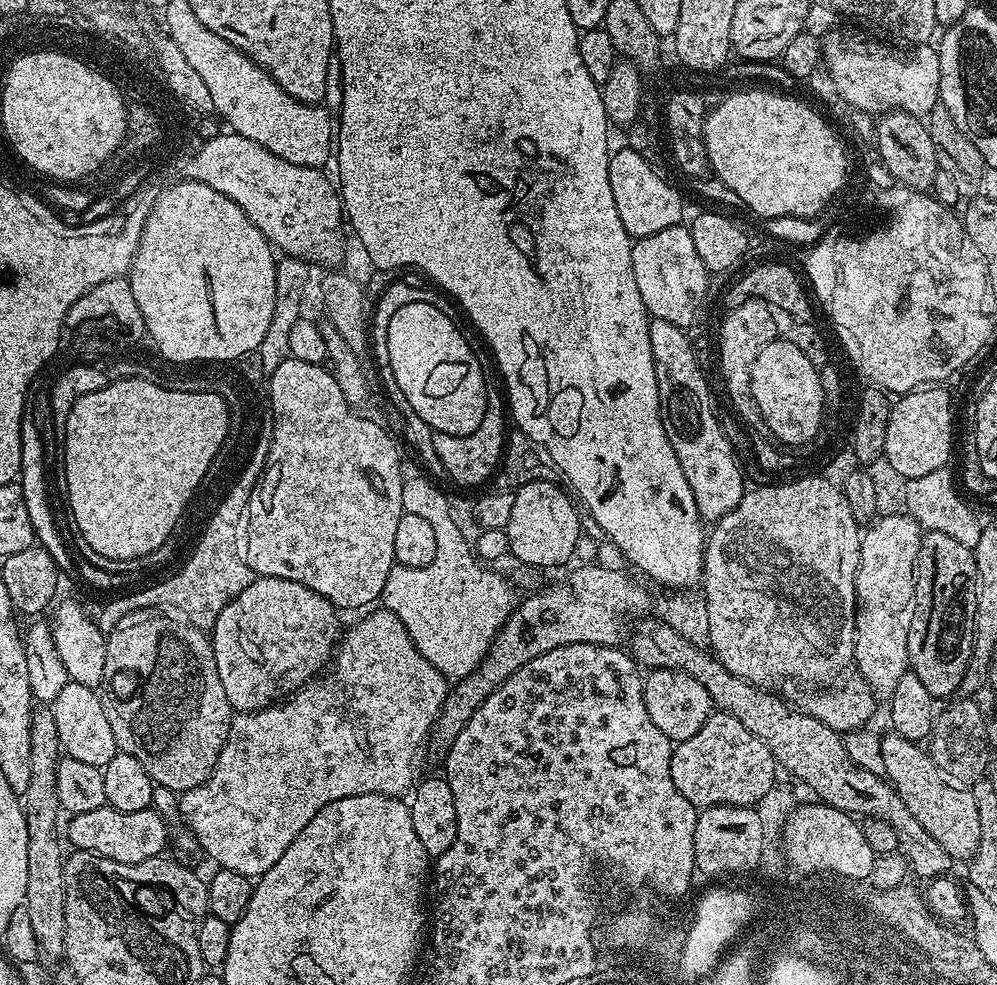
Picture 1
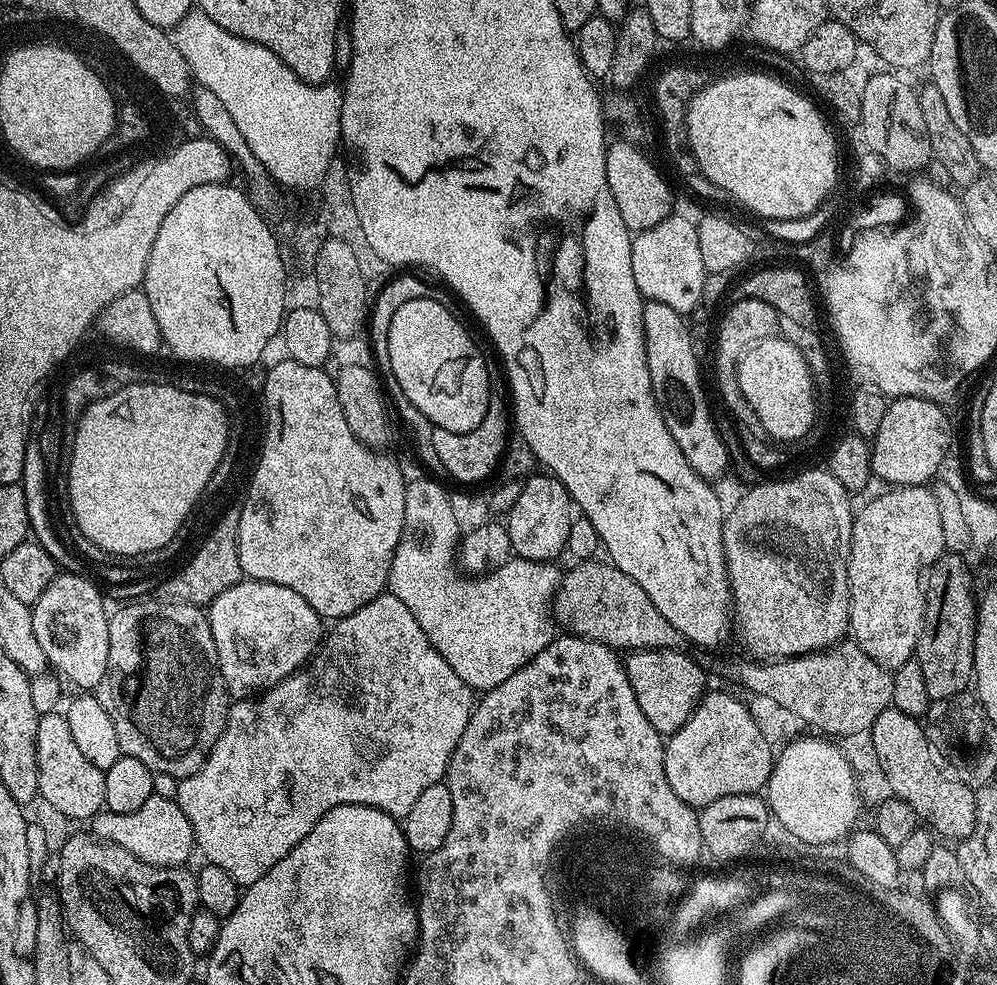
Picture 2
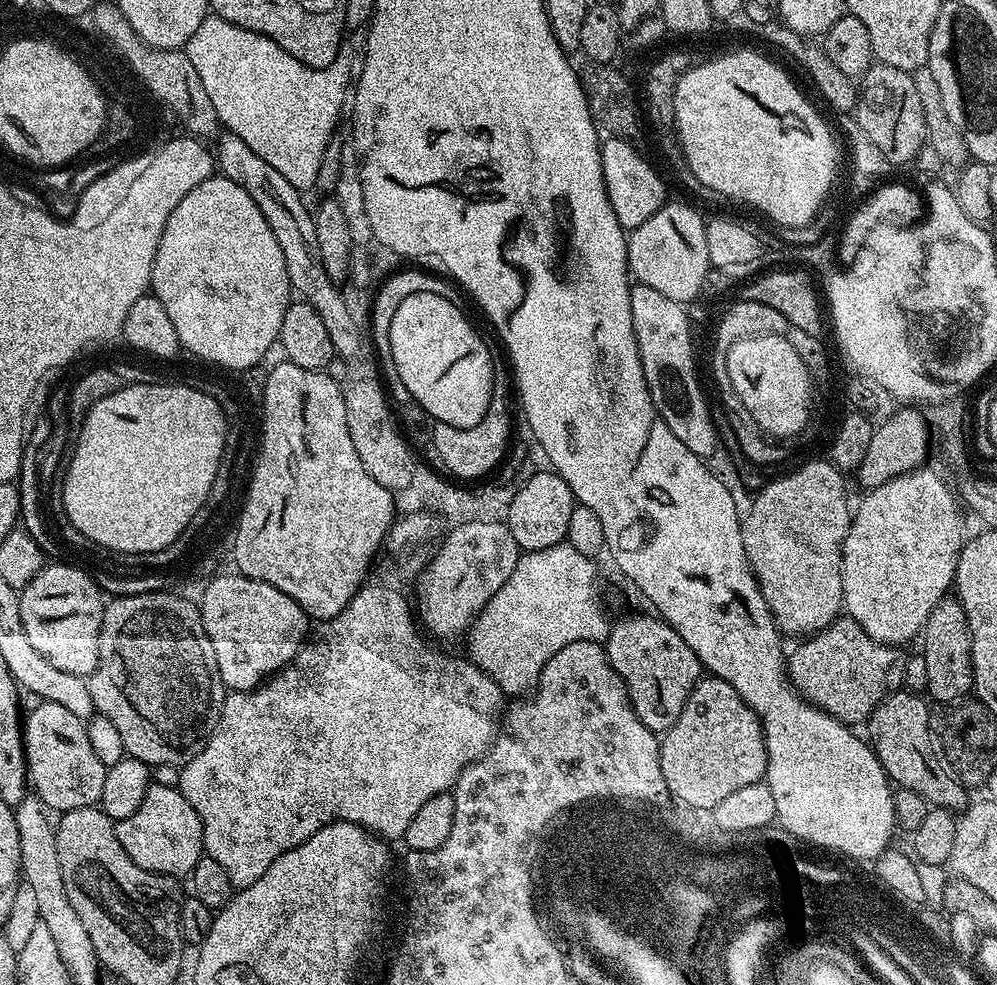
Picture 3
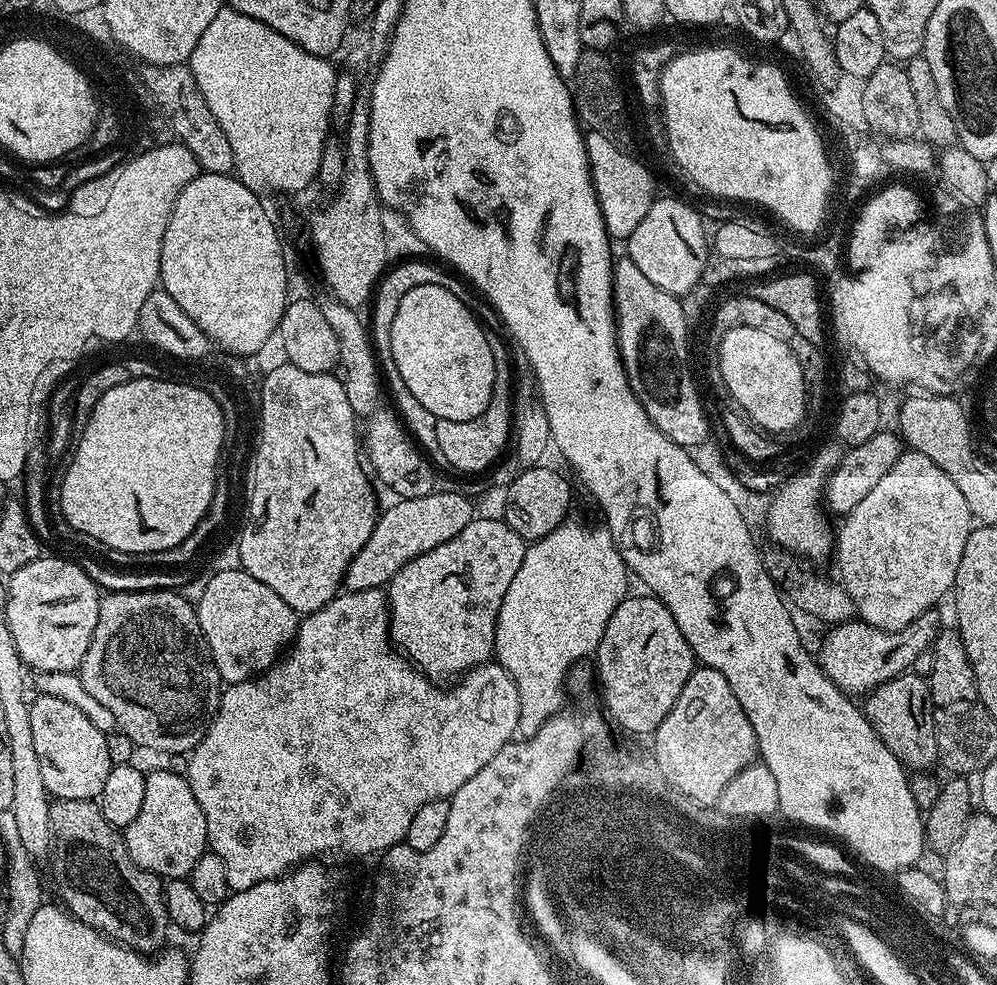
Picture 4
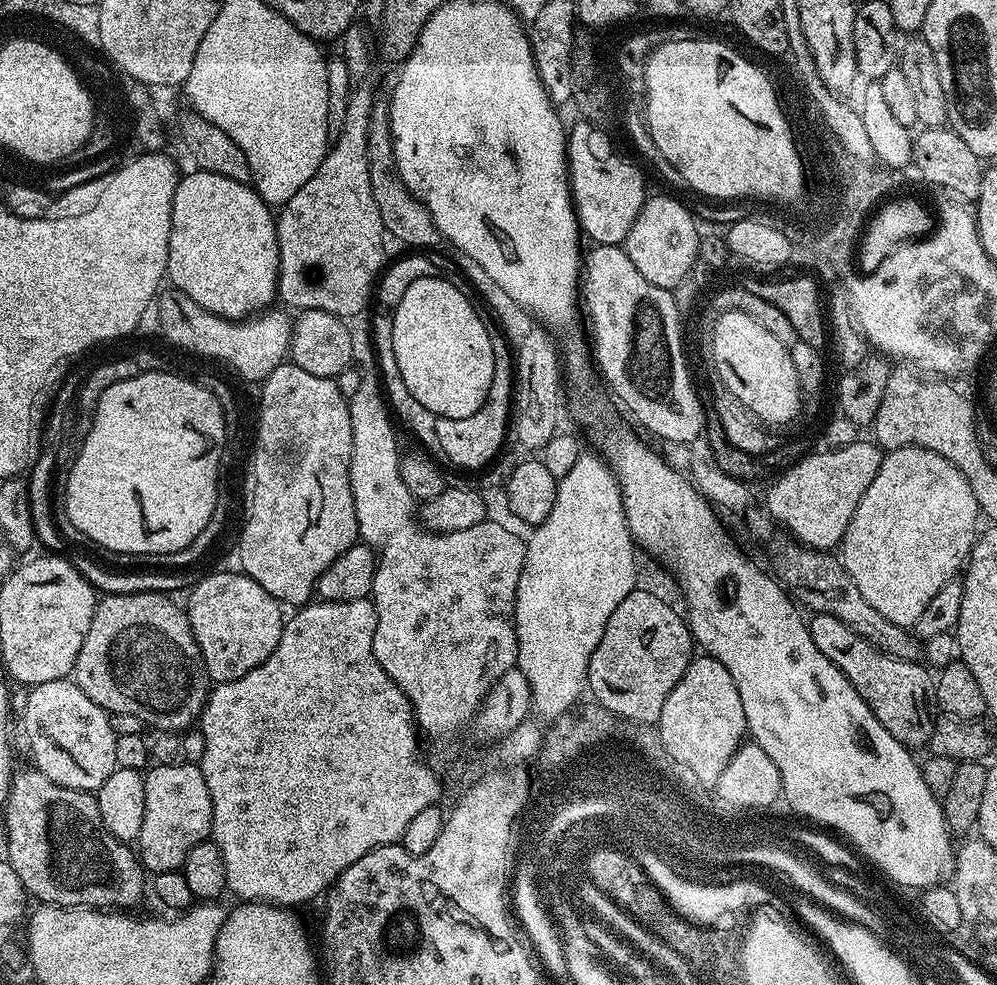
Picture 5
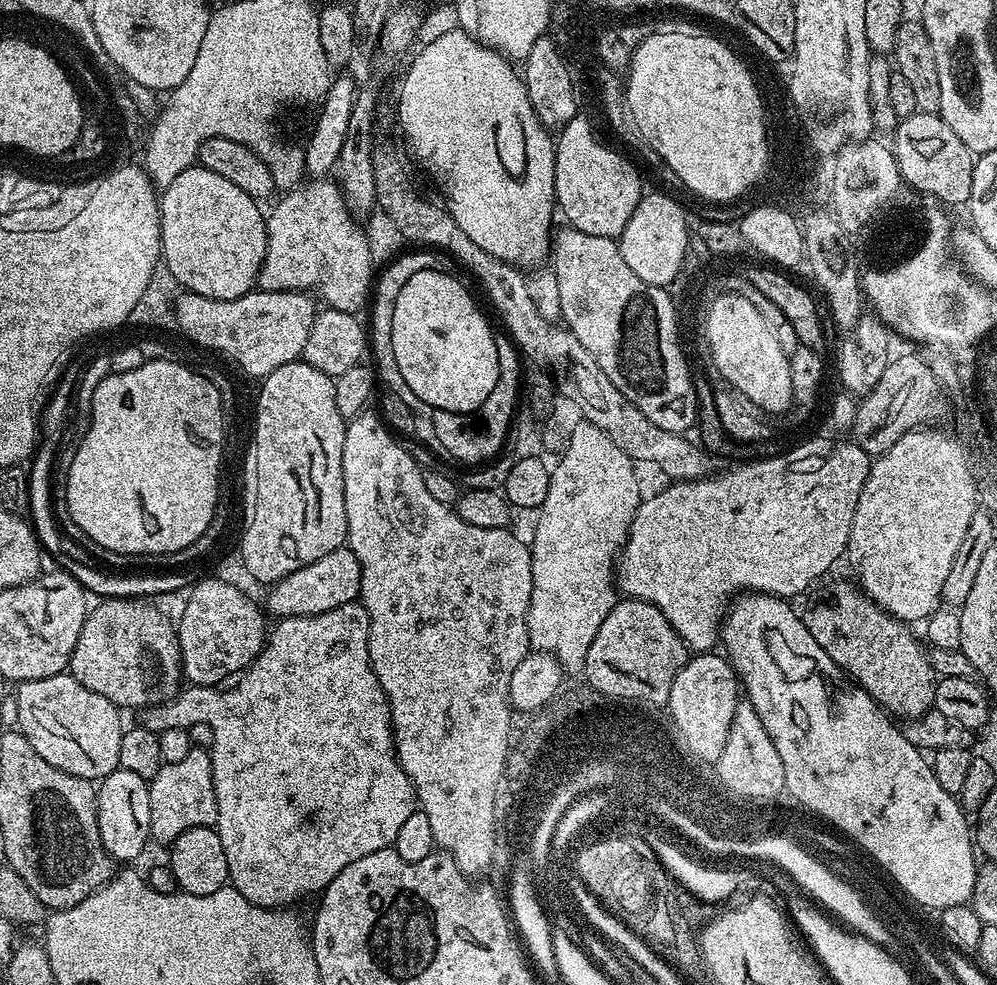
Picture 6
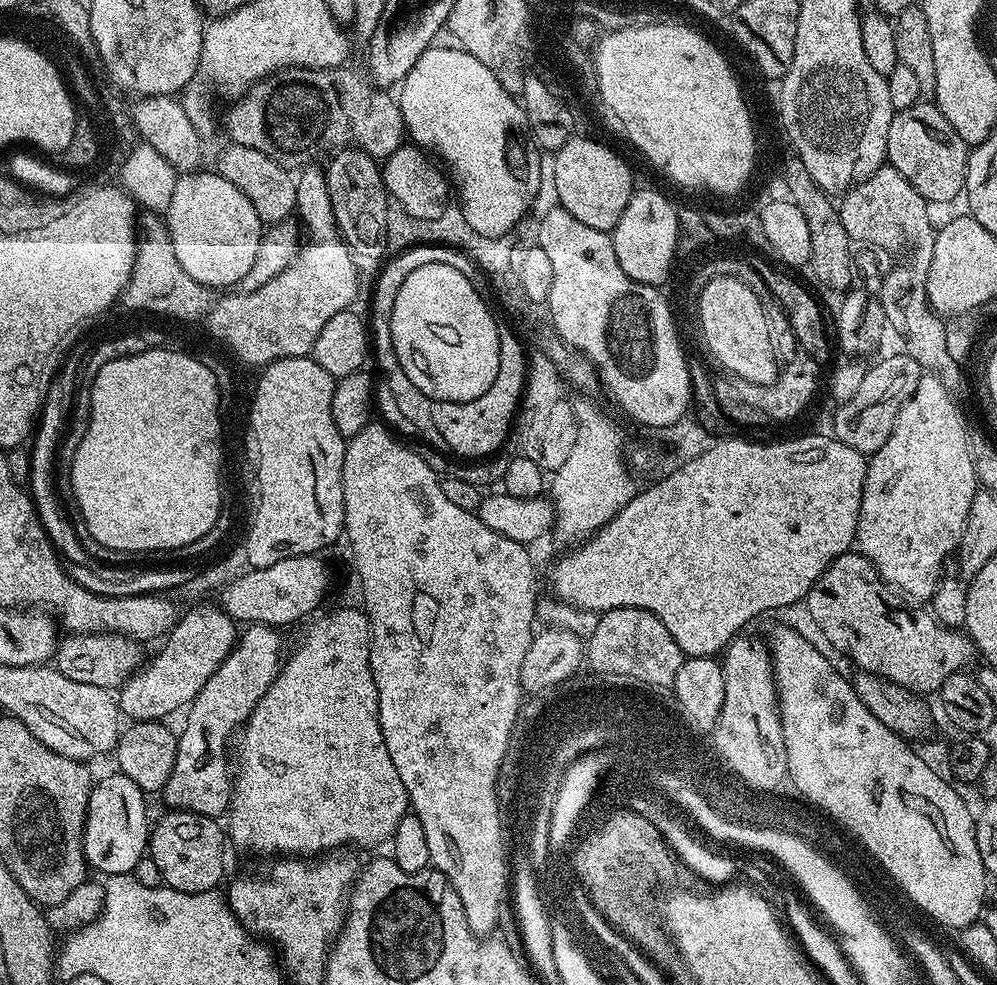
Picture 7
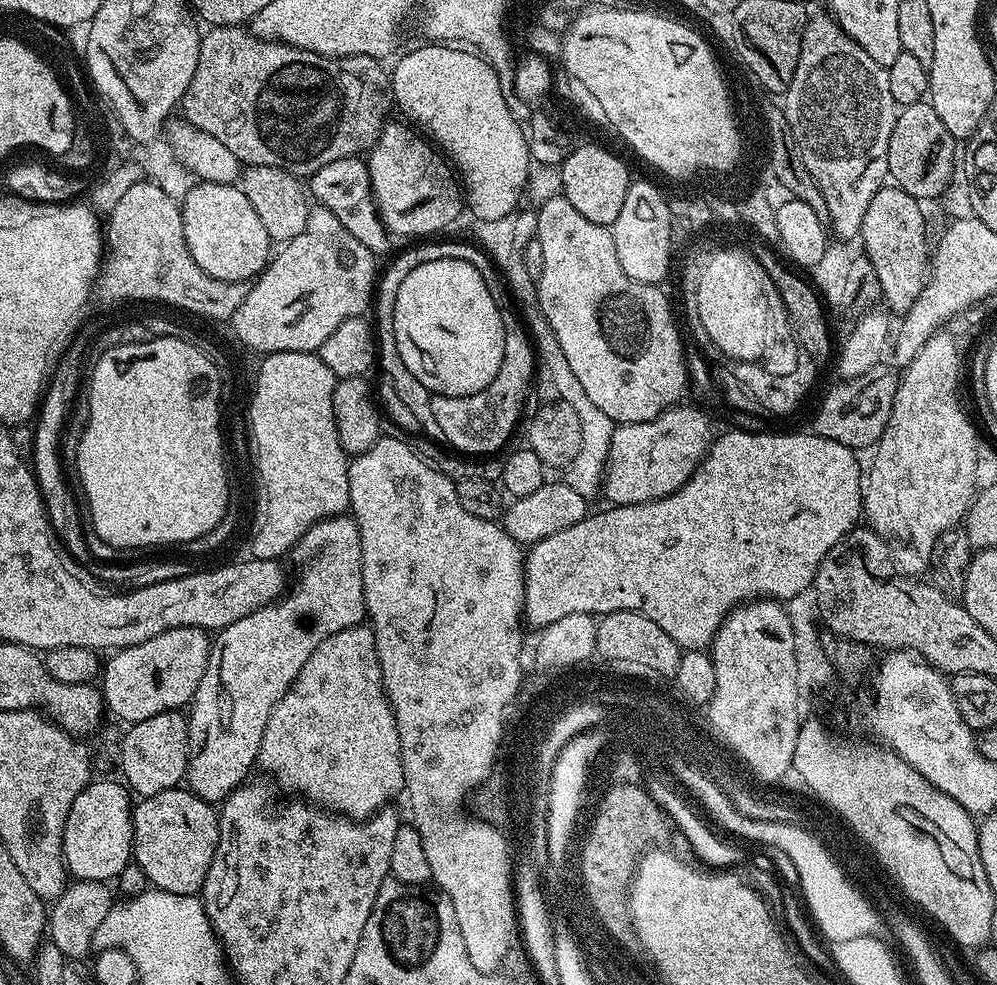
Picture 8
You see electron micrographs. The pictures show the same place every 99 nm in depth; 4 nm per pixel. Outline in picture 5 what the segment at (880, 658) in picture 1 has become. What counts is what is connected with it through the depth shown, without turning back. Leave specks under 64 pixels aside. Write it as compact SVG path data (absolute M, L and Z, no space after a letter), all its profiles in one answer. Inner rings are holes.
M925 448L891 449L885 455L878 474L874 474L874 482L870 482L866 494L862 494L862 502L858 502L858 510L854 510L854 518L850 518L850 526L842 541L842 549L844 548L843 566L854 584L858 586L859 593L870 606L874 606L890 622L896 623L902 628L911 629L918 622L918 618L922 618L922 610L926 610L926 606L930 606L930 601L939 594L942 586L946 586L946 582L953 579L961 571L968 553L972 551L972 545L976 542L978 535L976 519L981 519L981 516L976 495L970 490L970 482L966 482L964 475L953 464L946 462L946 458L942 458L942 454L934 454L934 450L926 450Z

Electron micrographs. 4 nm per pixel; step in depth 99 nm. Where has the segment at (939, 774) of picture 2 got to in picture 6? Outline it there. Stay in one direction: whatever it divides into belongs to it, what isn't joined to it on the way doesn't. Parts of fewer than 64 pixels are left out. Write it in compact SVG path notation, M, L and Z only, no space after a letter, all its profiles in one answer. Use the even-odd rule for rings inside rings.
M840 580L821 600L816 600L808 609L803 609L804 625L810 635L841 670L880 703L880 707L901 721L916 720L934 705L937 673L931 668L925 649L916 645L916 636L905 621L889 616L879 604L875 604L855 583Z

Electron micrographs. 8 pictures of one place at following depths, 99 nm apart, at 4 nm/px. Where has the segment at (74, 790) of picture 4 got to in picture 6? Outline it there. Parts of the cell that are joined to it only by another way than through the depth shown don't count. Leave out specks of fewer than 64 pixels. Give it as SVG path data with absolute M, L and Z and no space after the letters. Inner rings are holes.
M71 674L38 678L36 681L21 681L14 688L18 704L17 725L24 737L50 762L50 766L58 766L66 774L74 774L78 778L86 778L99 782L120 767L118 750L122 750L122 738L125 729L120 728L121 709L116 707L110 698L102 698L102 694L94 694L94 690L86 690L82 682L78 682Z

